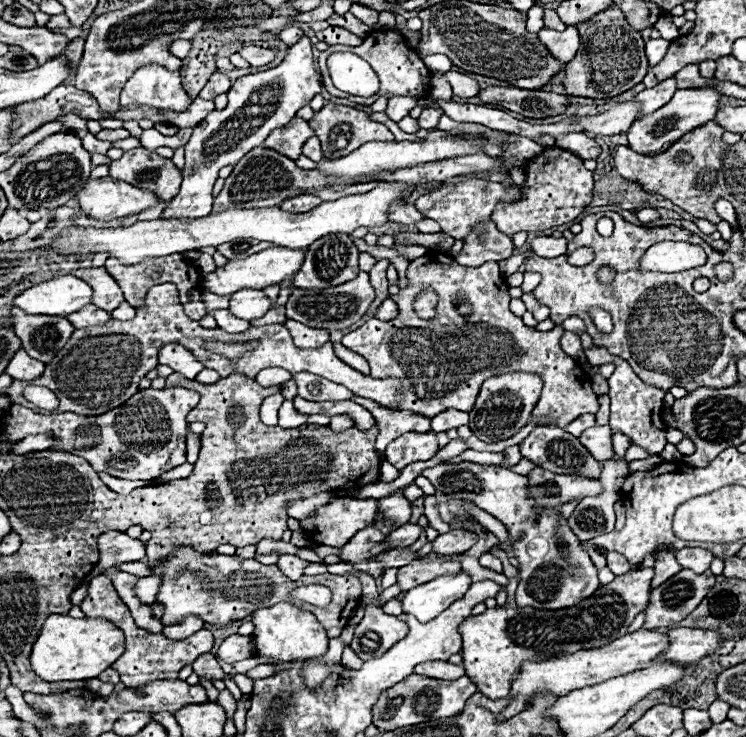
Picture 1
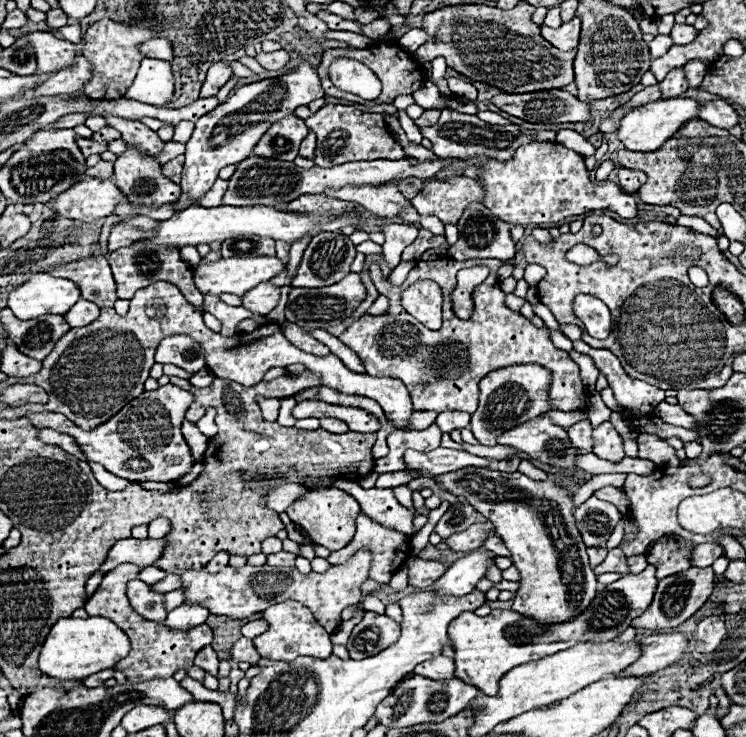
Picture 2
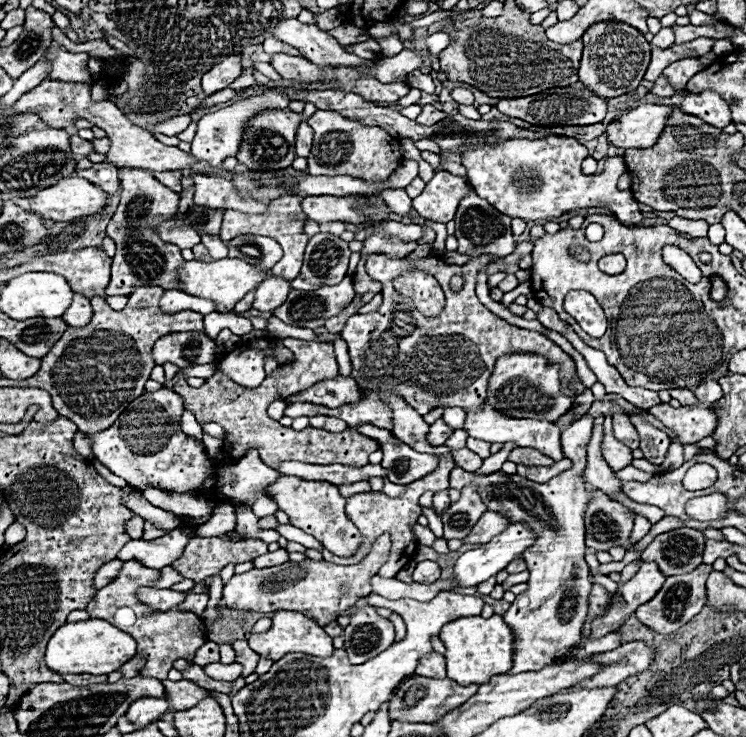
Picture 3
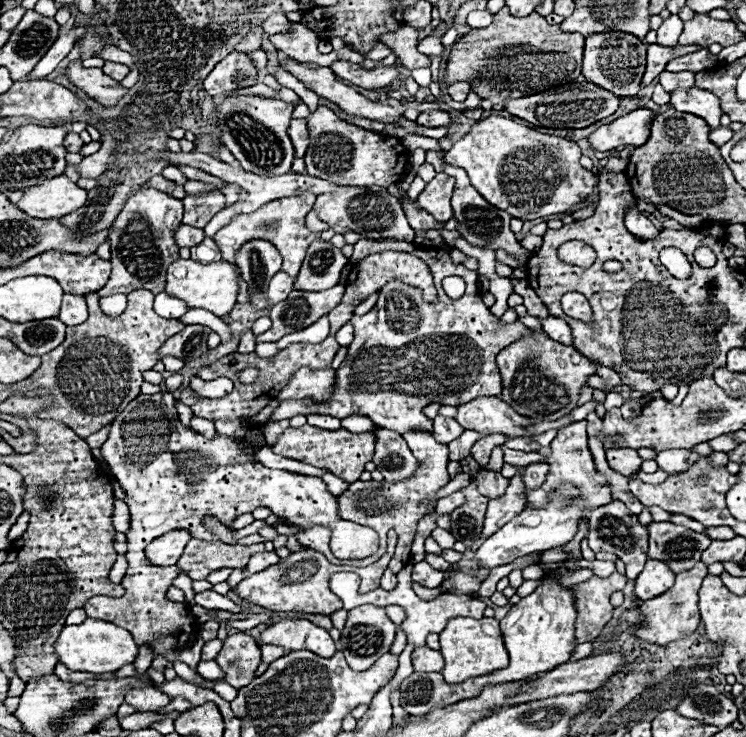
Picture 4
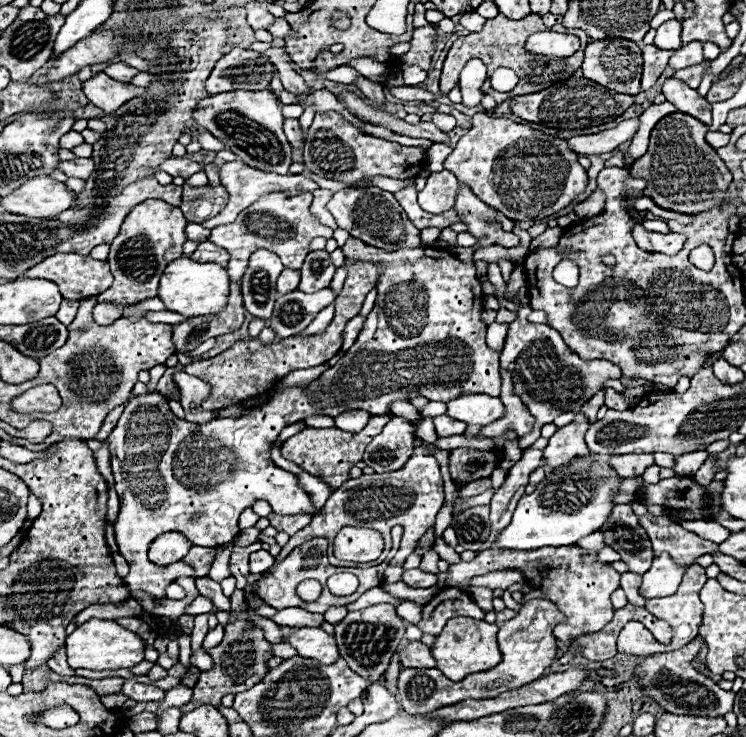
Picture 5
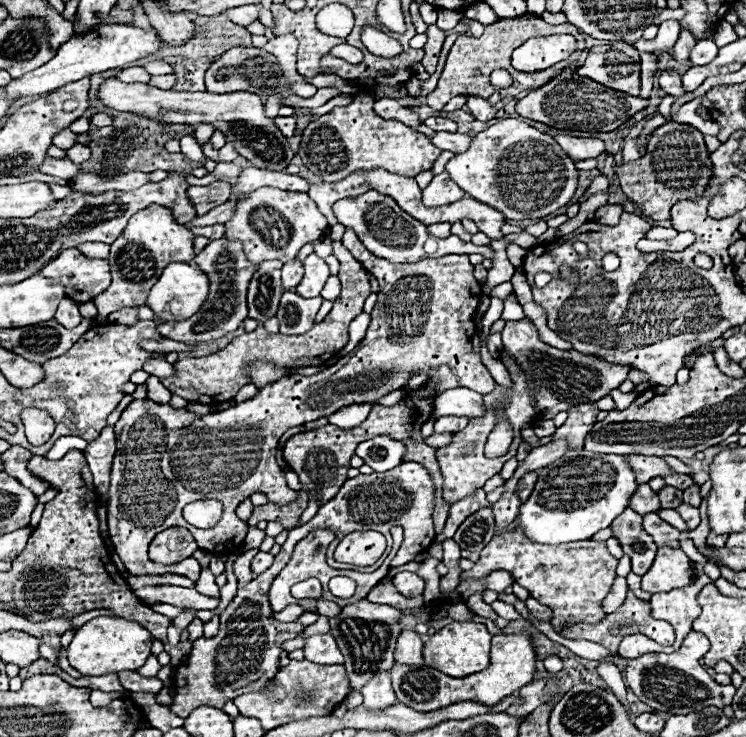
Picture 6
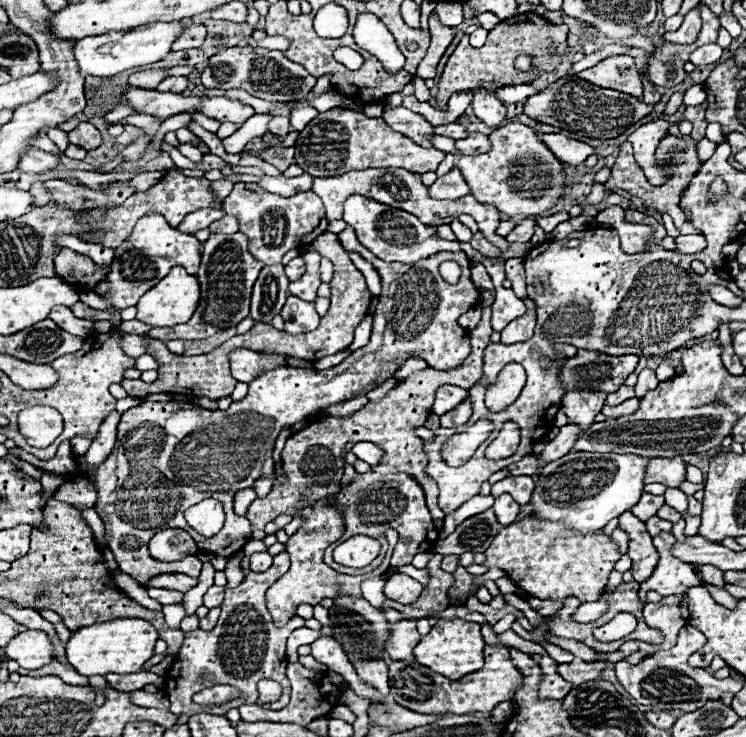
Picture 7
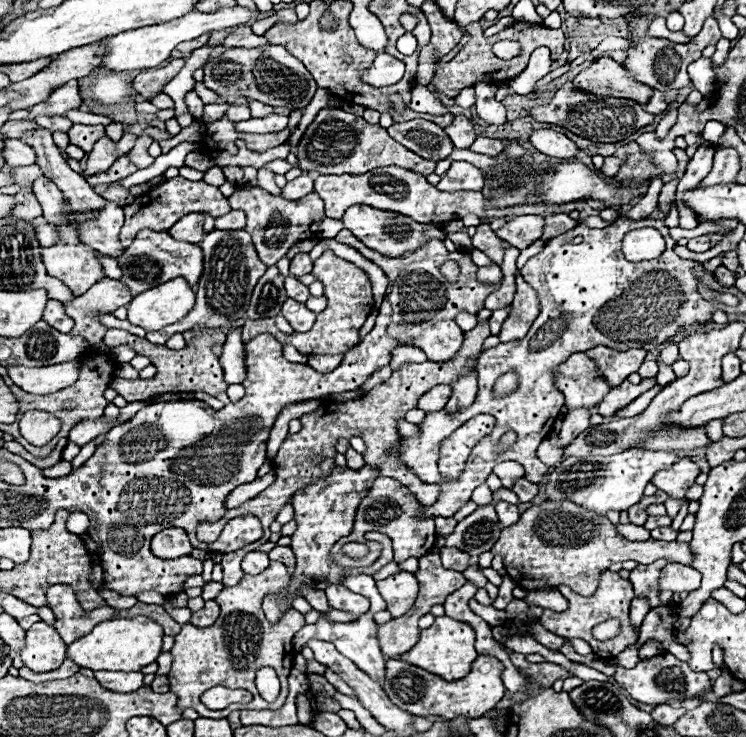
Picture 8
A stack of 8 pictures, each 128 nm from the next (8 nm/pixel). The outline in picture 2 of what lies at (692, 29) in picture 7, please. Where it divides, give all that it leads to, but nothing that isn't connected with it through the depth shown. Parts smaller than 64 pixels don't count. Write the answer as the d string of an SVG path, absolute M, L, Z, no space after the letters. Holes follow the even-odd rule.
M678 68L674 72L668 72L668 76L660 82L660 92L662 92L662 100L668 100L668 98L674 98L674 96L680 96L688 90L688 82L684 78L684 70Z

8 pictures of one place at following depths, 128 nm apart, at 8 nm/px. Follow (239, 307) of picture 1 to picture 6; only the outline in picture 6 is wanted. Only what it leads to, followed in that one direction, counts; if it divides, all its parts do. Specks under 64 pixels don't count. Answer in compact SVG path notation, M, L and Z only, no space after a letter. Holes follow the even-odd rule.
M300 260L286 262L286 264L282 266L282 286L284 286L284 290L296 288L296 286L300 284L302 276L304 276L304 266L302 266Z

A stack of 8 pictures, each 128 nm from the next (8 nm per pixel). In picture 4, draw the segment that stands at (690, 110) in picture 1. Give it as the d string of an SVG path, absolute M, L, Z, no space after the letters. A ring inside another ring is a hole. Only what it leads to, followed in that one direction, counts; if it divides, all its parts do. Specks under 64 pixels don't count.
M638 108L626 116L620 116L612 124L600 126L588 136L588 142L594 150L600 152L614 150L620 146L642 146L648 142L652 120L654 112L650 108Z

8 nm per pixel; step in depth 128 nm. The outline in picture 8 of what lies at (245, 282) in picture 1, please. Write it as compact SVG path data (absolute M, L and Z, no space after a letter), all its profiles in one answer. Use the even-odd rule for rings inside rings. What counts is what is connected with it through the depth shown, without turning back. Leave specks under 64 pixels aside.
M178 276L156 288L150 288L132 298L128 304L128 320L148 332L182 320L196 302L196 294L186 278Z

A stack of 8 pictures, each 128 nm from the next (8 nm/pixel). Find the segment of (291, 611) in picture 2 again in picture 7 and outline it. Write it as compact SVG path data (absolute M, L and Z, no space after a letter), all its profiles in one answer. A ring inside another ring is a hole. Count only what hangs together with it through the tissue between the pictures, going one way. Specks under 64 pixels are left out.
M320 636L320 638L316 638L316 640L312 642L312 656L314 656L316 662L328 666L328 670L332 670L332 672L336 672L336 674L342 674L344 680L346 680L346 684L348 684L358 696L364 696L364 698L368 698L370 702L382 702L382 704L386 704L386 698L378 696L378 694L374 692L374 688L370 688L370 686L366 686L366 684L362 684L362 682L358 680L356 670L352 668L352 664L350 664L348 658L346 658L346 652L342 650L342 646L340 646L332 636Z

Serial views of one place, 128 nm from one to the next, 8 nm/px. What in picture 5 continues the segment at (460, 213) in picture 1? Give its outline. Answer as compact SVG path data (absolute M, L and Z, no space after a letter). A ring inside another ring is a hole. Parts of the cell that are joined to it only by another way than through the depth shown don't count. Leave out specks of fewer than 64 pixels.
M432 172L426 180L424 190L418 192L418 204L432 214L442 214L454 206L454 196L458 194L458 178L448 172Z

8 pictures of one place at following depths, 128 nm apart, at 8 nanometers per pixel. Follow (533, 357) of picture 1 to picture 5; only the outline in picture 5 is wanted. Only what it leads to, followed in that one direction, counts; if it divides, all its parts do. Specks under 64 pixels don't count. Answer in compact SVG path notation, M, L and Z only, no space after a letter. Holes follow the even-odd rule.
M352 236L346 240L346 244L342 246L342 250L344 250L344 254L346 254L348 260L374 260L374 262L386 262L388 266L382 270L382 276L380 276L378 286L376 286L378 298L376 298L374 310L366 316L364 328L360 330L360 334L358 334L354 346L352 346L332 368L328 368L314 384L310 384L308 388L288 388L286 392L276 394L270 402L266 402L266 404L262 404L262 406L256 406L256 408L252 408L252 410L244 410L240 418L234 418L234 420L230 420L230 418L214 418L212 422L208 422L208 424L204 424L204 426L176 418L176 416L172 414L170 406L168 406L166 396L160 394L160 392L150 392L150 394L144 394L144 396L134 396L134 398L130 398L130 400L126 402L126 408L124 408L120 420L118 420L116 428L112 430L112 434L108 436L106 442L108 442L108 450L110 450L112 472L114 472L114 478L116 478L116 492L118 492L118 498L120 498L120 514L118 514L118 520L114 522L114 532L116 532L116 542L118 542L120 554L122 554L122 556L126 558L126 562L130 564L128 576L122 578L124 584L126 584L126 588L130 590L130 594L134 594L136 590L142 590L142 592L146 592L146 594L152 596L152 598L166 598L166 586L168 586L168 584L172 584L172 582L174 582L176 578L180 578L180 576L192 576L192 574L194 574L194 570L192 570L190 566L182 564L182 562L170 564L170 566L158 566L152 564L148 559L147 552L151 543L157 536L164 534L164 532L184 532L184 536L190 538L192 544L214 548L214 546L228 544L228 542L240 532L240 528L238 528L238 516L240 516L240 512L242 512L244 508L250 508L250 506L252 506L254 502L258 502L258 500L266 500L266 502L274 508L276 514L284 514L284 516L300 514L300 512L312 514L312 516L318 514L318 510L314 508L314 504L312 504L308 492L304 492L304 488L300 486L296 474L290 474L290 472L286 472L286 470L280 470L280 468L276 468L276 466L270 462L270 454L268 454L268 452L270 452L270 448L272 448L272 442L276 440L276 436L280 434L280 430L286 428L288 424L300 422L300 420L304 420L304 418L308 418L308 416L314 416L314 414L338 416L338 414L348 412L348 410L366 410L366 412L370 412L372 416L388 416L392 402L396 402L396 400L412 400L412 398L416 398L416 396L426 396L428 400L444 400L444 402L454 400L454 398L458 398L458 396L462 396L462 394L474 394L474 392L486 392L486 394L490 394L490 396L500 396L500 382L502 382L502 378L500 378L500 366L498 366L498 356L500 356L500 352L496 352L496 350L492 350L492 348L486 346L486 324L484 324L482 318L480 318L480 316L482 316L482 310L484 310L484 306L482 306L482 296L484 296L484 294L482 294L480 280L476 278L476 268L474 268L472 262L468 262L468 264L466 264L466 262L460 262L452 252L448 252L448 250L436 250L436 248L400 248L400 250L396 250L396 252L384 252L382 248L368 246L368 244L364 244L362 240L354 240ZM388 322L396 322L396 332L390 328ZM406 348L412 348L412 358L394 358L396 352L406 350ZM418 418L416 422L412 422L412 434L424 442L434 442L438 436L434 432L434 424L432 418ZM194 514L198 516L196 522L192 520Z

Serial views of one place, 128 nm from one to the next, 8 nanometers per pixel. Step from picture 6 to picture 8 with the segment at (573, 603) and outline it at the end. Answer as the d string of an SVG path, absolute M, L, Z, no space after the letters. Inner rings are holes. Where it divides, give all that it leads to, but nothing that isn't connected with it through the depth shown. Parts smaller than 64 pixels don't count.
M546 500L528 508L516 524L502 530L490 552L502 556L508 576L526 590L556 590L564 584L580 596L594 596L600 574L614 562L636 560L640 564L650 564L658 558L668 558L680 564L692 564L694 560L690 544L658 540L628 542L616 532L616 526L610 524L608 518L596 518L594 512L586 512L576 504L566 504L566 500L564 504Z

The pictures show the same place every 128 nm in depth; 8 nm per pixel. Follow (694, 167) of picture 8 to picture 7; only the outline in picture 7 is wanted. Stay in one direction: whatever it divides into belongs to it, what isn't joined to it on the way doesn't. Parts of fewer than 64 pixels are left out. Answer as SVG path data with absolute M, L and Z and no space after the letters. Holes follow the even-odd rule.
M702 138L700 142L698 142L698 156L700 156L700 162L706 162L712 154L714 154L714 150L716 150L716 142L712 142L712 140L708 140L708 138Z

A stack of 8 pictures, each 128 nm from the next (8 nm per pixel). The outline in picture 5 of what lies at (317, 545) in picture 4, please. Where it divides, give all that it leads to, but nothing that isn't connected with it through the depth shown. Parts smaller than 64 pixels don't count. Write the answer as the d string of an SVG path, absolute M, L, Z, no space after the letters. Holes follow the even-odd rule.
M420 444L414 446L414 454L406 462L406 468L400 468L394 472L394 476L378 476L378 474L364 474L360 478L350 478L346 484L342 484L338 490L332 492L326 506L318 516L312 518L312 522L298 530L294 536L290 536L290 542L282 546L282 552L276 556L278 560L284 560L296 546L312 540L312 538L326 538L328 540L328 556L332 556L332 542L338 534L338 528L346 524L358 524L364 528L378 528L384 536L390 536L390 528L394 524L400 524L404 528L402 544L398 554L392 558L392 566L402 566L406 556L410 556L416 548L416 542L422 538L422 534L434 524L434 516L444 504L444 482L440 476L440 466L434 460L434 444Z

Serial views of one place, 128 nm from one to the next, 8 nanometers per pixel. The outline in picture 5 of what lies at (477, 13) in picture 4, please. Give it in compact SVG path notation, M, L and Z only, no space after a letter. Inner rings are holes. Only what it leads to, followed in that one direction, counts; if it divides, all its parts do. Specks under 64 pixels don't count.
M466 12L466 14L462 14L460 24L462 24L468 32L480 32L480 30L484 28L484 24L486 24L486 18L482 18L482 16L476 14L476 12Z

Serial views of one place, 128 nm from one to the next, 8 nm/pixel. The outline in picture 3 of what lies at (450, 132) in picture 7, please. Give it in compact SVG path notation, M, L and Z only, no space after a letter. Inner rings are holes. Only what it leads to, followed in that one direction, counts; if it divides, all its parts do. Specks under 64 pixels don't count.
M426 104L426 106L422 106L422 112L420 112L420 116L416 118L416 122L422 124L422 126L430 126L430 124L436 124L438 120L442 120L444 116L446 116L446 112L436 110L434 106Z

